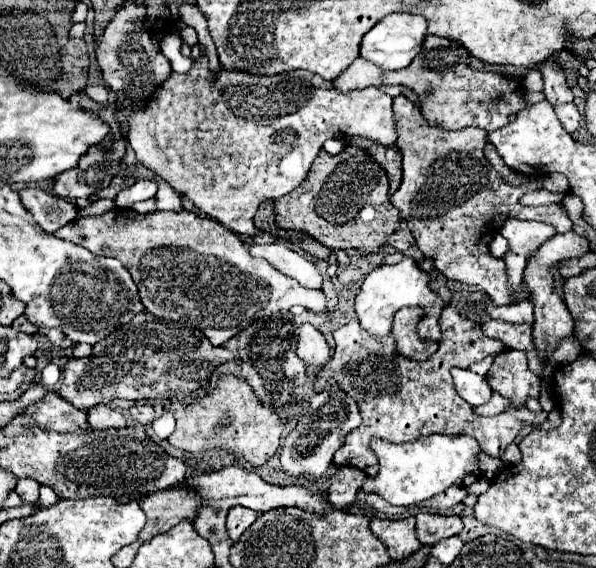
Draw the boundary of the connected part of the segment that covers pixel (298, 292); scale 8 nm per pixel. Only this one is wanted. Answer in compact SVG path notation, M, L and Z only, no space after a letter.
M114 208L96 218L76 218L54 236L84 246L92 254L120 260L132 274L146 312L192 324L214 346L222 346L254 320L292 306L304 306L316 314L326 312L322 290L300 286L272 268L270 262L250 256L238 234L188 210L138 214L128 208Z

